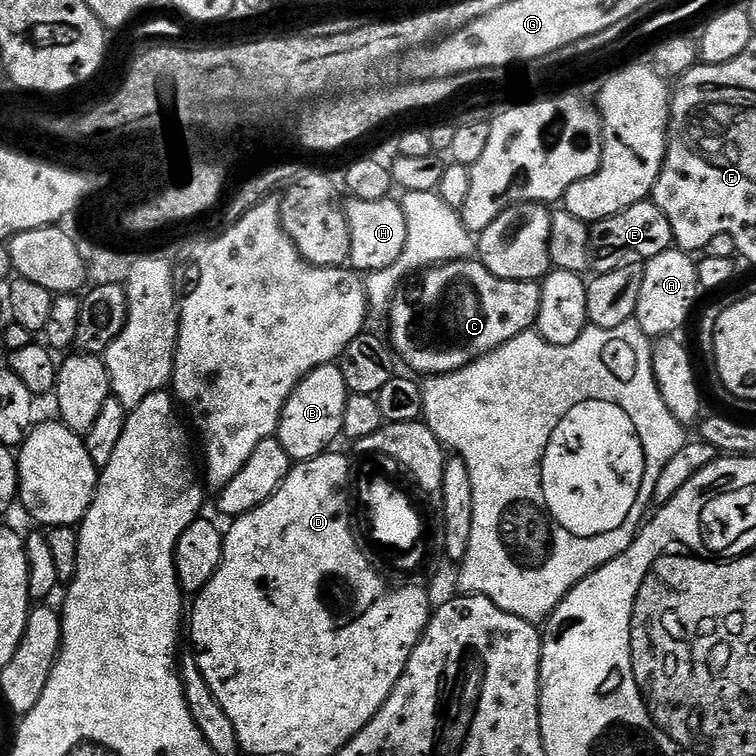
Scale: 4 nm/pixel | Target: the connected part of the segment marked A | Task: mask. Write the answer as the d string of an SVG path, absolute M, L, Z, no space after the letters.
M673 246L662 254L650 258L644 264L642 278L642 294L638 294L638 306L634 323L650 338L668 338L683 326L696 304L696 299L702 296L698 282L697 261L687 252L681 252Z

